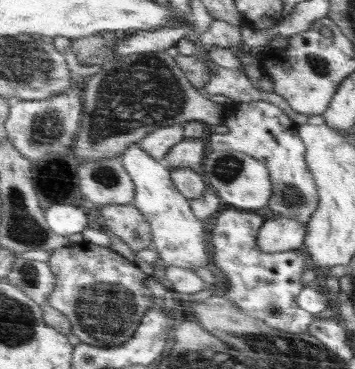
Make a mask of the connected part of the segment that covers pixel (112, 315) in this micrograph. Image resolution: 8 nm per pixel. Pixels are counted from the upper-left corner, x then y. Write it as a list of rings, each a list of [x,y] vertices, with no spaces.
[[[84,240],[53,250],[46,264],[57,281],[47,303],[69,318],[72,333],[81,342],[112,348],[132,339],[140,327],[141,317],[151,308],[151,291],[145,284],[147,273],[110,247]]]

